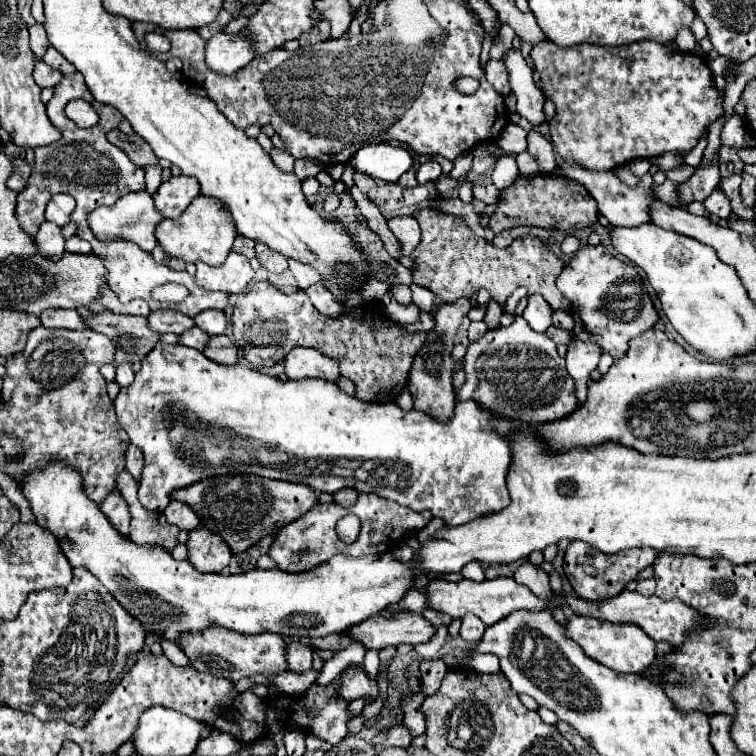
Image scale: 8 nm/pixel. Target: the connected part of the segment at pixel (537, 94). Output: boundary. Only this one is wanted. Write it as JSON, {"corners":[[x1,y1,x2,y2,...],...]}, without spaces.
{"corners":[[510,48,510,50,506,50,502,62,508,70,508,80,510,80,512,94,518,100,518,110,516,112,522,118,530,120,532,124,546,122,546,118,542,114,542,104,544,104,546,98,542,96,540,88,534,84,532,68,528,66,522,52,518,48]]}

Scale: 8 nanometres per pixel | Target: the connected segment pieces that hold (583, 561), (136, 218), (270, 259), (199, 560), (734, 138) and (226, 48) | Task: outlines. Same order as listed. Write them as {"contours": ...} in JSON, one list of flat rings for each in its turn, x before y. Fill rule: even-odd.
{"contours":[[[570,542,564,554,564,574,570,580,578,598,588,602,604,602,624,592,626,584,636,580,644,568,652,566,656,556,658,554,648,548,636,548,636,550,626,550,620,554,606,556,606,554,600,554,600,550,588,546,586,542]],[[142,190,142,192,134,192,134,194,124,194,116,204,112,206,100,206,96,208,90,216,88,216,88,224,92,228,92,232,100,238,100,240,110,240,110,238,126,238,130,242,136,242,140,248,144,250,154,250,154,246,158,244,156,238,156,226,162,222,164,216,160,216,160,212,154,206,154,198]],[[256,242,256,256,258,256,260,264,272,274,282,274,288,268,288,258,284,254,272,250,264,242]],[[206,528,192,530,186,546,188,546,188,560,200,572,222,572,232,558,230,546,218,534,212,534]],[[730,116,728,122,724,124,724,130,722,130,722,136,720,136,720,144,726,144,726,146,738,146,740,150,744,148,744,142,748,140,746,138,746,132,744,132,744,122,738,118,738,116]],[[220,32,208,40,206,64,214,72,234,74,254,58,254,42,244,34]]]}

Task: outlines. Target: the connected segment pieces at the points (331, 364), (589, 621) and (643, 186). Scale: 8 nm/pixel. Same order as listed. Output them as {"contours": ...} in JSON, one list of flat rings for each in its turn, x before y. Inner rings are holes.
{"contours":[[[296,346,288,352,288,356,284,358,284,372,292,380,322,378,334,382,340,376,336,360,328,358,316,348,304,348,304,346]],[[572,616,566,622,566,634,582,646,582,650,596,662,618,674,642,674,656,660,656,642,644,634,638,626,632,624,612,624,590,616]],[[562,162,562,170,566,172,568,178,572,178,572,180,582,184,589,194,594,196,600,214,608,218,610,226,640,226,644,222,650,222,648,208,650,208,650,202,654,200,654,196,650,192,650,184,654,184,654,180,652,180,650,174,644,174,644,178,640,180,640,184,636,188,628,188,626,184,622,184,614,176,614,172,584,170,584,168,578,168,578,166,570,164,570,162]]]}

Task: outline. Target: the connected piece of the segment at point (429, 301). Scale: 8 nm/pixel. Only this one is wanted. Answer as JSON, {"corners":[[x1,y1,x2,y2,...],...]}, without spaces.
{"corners":[[410,284,410,288,412,288,412,302,414,302,420,310,432,312,432,310,436,308,436,304,434,304,434,294,432,294,428,288,418,286,418,284]]}

